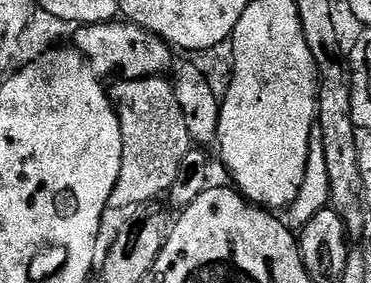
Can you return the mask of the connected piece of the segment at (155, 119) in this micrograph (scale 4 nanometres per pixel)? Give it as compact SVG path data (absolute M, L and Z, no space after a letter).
M151 76L122 80L112 90L122 129L122 162L116 167L118 183L110 197L110 205L116 208L140 208L161 194L163 197L176 180L184 156L192 149L184 108L180 100L176 100L173 85L164 79Z

